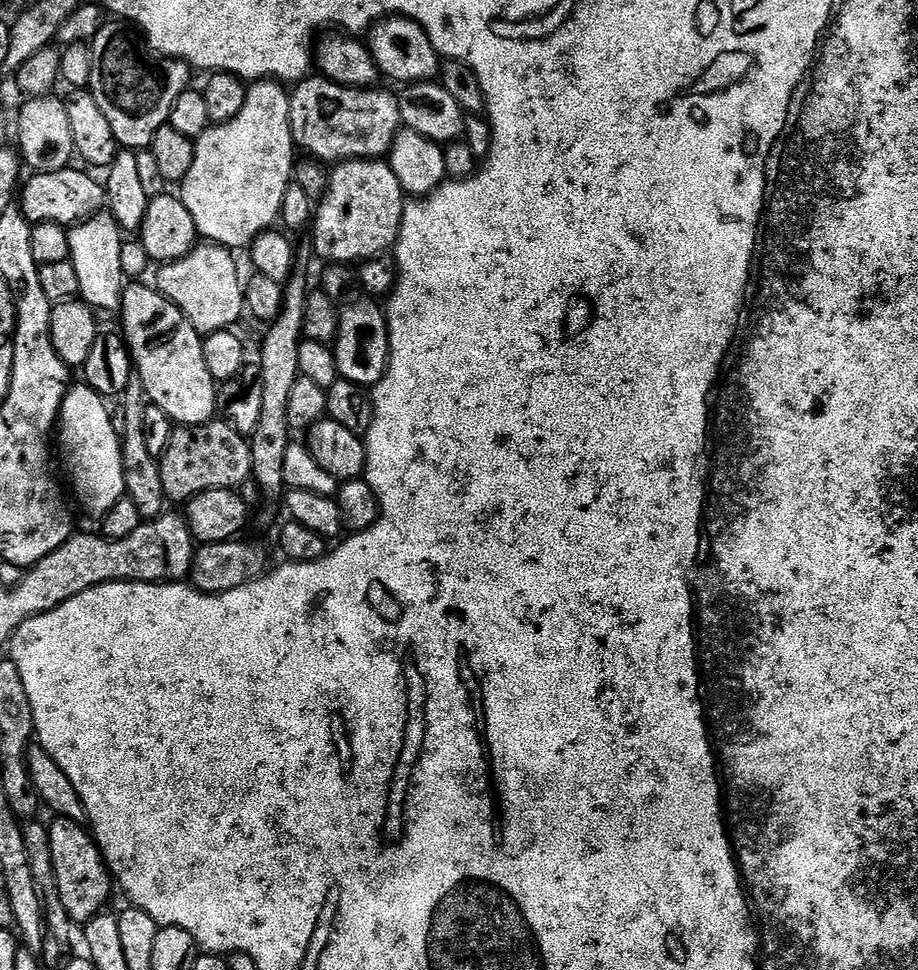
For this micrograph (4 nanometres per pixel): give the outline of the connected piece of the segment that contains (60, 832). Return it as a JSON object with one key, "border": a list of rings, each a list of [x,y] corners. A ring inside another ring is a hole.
{"border":[[[56,818],[48,824],[50,858],[54,866],[56,889],[68,919],[83,926],[90,918],[100,915],[109,907],[108,899],[114,892],[114,881],[104,855],[92,839],[91,831],[81,821]]]}

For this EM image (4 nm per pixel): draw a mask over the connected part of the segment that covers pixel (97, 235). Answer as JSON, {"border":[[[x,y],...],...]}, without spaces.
{"border":[[[101,210],[95,216],[89,216],[79,224],[71,225],[67,233],[70,242],[68,259],[71,260],[74,271],[78,273],[79,299],[97,313],[119,313],[126,287],[126,277],[121,261],[122,248],[126,240],[120,231],[118,222],[111,212]]]}

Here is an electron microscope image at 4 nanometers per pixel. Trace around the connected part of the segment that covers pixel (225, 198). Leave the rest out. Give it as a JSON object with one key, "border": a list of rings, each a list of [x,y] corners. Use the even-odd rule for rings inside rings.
{"border":[[[275,78],[267,80],[257,80],[247,85],[248,93],[246,94],[246,102],[242,105],[242,110],[238,110],[238,114],[234,114],[234,118],[230,118],[230,122],[222,122],[221,124],[212,124],[194,141],[196,153],[194,154],[194,163],[190,165],[190,174],[186,174],[184,180],[179,181],[178,195],[180,201],[186,206],[186,210],[190,210],[190,218],[194,218],[194,226],[197,233],[205,241],[213,244],[220,244],[223,248],[239,250],[239,248],[247,249],[252,243],[252,239],[258,234],[269,231],[280,219],[280,207],[282,206],[282,197],[286,194],[288,185],[293,183],[292,167],[296,164],[296,156],[298,157],[298,149],[296,139],[292,137],[292,127],[290,126],[290,92],[281,81]]]}

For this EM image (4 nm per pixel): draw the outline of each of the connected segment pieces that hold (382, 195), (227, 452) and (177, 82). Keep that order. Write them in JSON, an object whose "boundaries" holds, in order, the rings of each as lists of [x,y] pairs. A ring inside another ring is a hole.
{"boundaries":[[[[383,159],[342,160],[331,172],[328,189],[315,205],[310,225],[313,253],[324,262],[349,266],[383,257],[387,253],[384,251],[396,243],[406,203],[406,194],[398,178],[394,178],[394,170]]],[[[213,418],[204,424],[176,426],[166,450],[158,458],[162,474],[162,490],[169,501],[187,502],[206,490],[239,489],[240,484],[252,479],[252,459],[250,458],[250,440],[239,433],[234,426],[223,418]]],[[[106,22],[91,40],[92,69],[88,88],[102,114],[106,114],[117,145],[124,150],[148,150],[154,142],[154,134],[168,123],[178,94],[189,87],[190,69],[183,60],[161,56],[143,43],[135,44],[123,27],[120,22]]]]}

